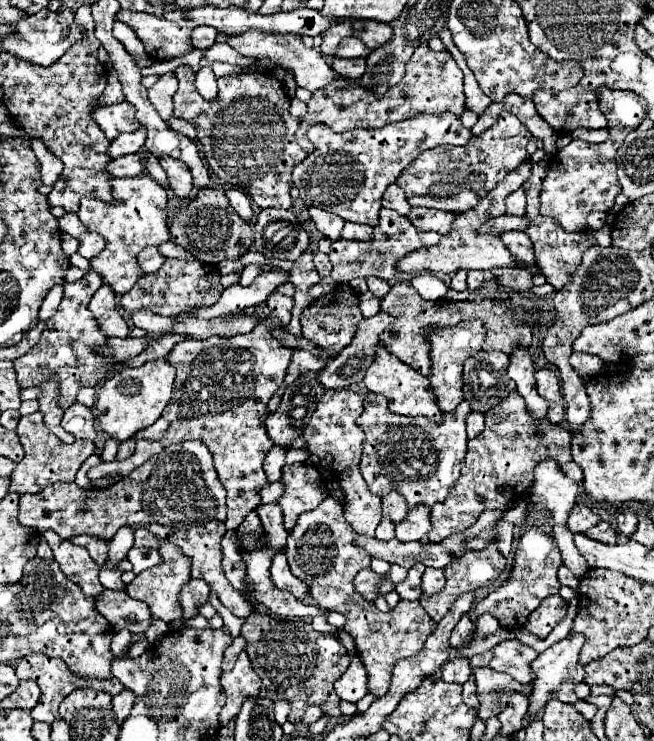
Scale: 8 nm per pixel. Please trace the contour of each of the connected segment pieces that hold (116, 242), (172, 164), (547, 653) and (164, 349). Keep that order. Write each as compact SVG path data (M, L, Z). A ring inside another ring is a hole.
M150 176L114 178L112 190L114 190L114 202L110 204L94 196L82 198L78 218L90 232L100 234L106 242L106 250L92 260L92 270L98 272L104 278L104 282L110 284L112 290L122 296L144 274L136 260L138 252L144 250L146 246L160 246L170 240L170 232L166 224L168 196L166 196L166 190Z
M170 156L160 158L160 166L166 170L168 180L170 180L170 188L178 198L190 198L192 192L192 174L188 170L188 166L184 166L180 160L174 160Z
M576 634L576 636L568 636L564 640L560 640L558 644L550 646L548 650L544 650L532 664L532 692L530 692L530 706L528 706L528 714L526 714L526 720L534 720L546 706L548 700L552 698L558 698L560 702L566 702L566 704L574 704L578 700L578 696L574 694L574 686L584 682L586 674L584 674L584 668L580 666L578 662L578 652L584 644L584 636L582 634Z
M172 334L172 336L164 336L164 338L158 338L158 340L152 340L152 342L146 346L146 350L134 358L136 366L142 366L142 364L146 364L148 360L156 360L156 358L162 358L162 356L170 354L170 350L172 350L180 340L184 340L184 338L188 338L188 336Z

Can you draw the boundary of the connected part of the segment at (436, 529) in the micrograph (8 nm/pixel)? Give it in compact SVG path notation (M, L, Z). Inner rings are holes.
M518 392L506 396L498 406L486 412L484 432L468 442L464 466L456 486L450 490L450 496L442 504L436 504L432 508L430 542L440 542L450 534L462 532L464 528L472 526L476 518L488 508L496 510L518 502L522 498L520 494L524 494L526 488L530 486L532 470L542 456L554 458L562 472L576 484L580 484L582 470L572 460L570 440L572 434L564 426L550 424L546 418L542 422L534 422L526 414L524 400L520 398Z

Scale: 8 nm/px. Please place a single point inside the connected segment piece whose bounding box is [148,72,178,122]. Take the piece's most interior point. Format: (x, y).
(161, 93)

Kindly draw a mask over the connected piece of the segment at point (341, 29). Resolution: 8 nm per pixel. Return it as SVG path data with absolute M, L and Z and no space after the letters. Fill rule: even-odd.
M344 20L344 22L340 22L340 24L334 24L334 26L330 26L322 36L324 36L324 42L322 42L322 46L320 46L320 52L334 56L336 50L338 50L340 40L352 36L352 22L350 22L350 20Z

